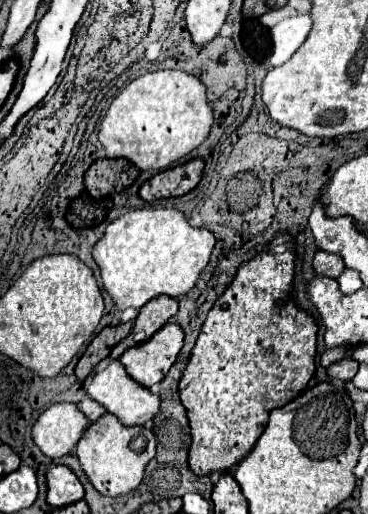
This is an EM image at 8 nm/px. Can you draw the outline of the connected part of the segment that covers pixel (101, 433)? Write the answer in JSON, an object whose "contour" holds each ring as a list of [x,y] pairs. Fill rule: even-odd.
{"contour":[[[105,413],[101,419],[97,419],[95,423],[89,425],[85,435],[77,443],[75,455],[79,457],[81,467],[87,473],[89,481],[95,485],[95,489],[101,495],[117,497],[117,495],[125,495],[125,493],[133,491],[135,487],[139,487],[147,463],[155,457],[155,435],[147,427],[125,427],[123,423],[119,423],[119,419],[115,419],[115,415]],[[135,437],[145,439],[143,451],[131,449],[131,441]]]}

